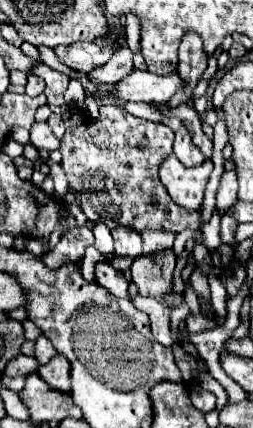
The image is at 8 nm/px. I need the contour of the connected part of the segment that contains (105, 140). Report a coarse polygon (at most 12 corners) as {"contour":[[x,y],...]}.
{"contour":[[101,106],[61,138],[91,222],[181,232],[159,182],[173,130]]}

